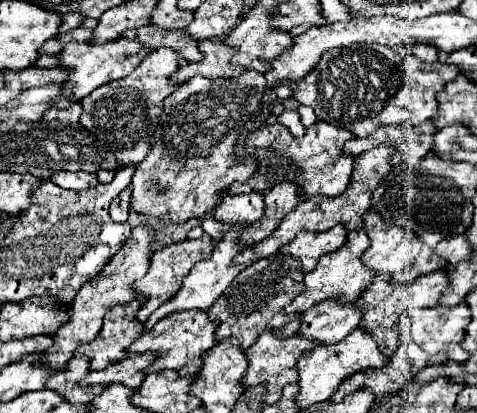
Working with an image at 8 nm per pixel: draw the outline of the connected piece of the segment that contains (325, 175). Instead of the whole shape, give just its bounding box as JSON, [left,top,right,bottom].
[247,121,355,199]

